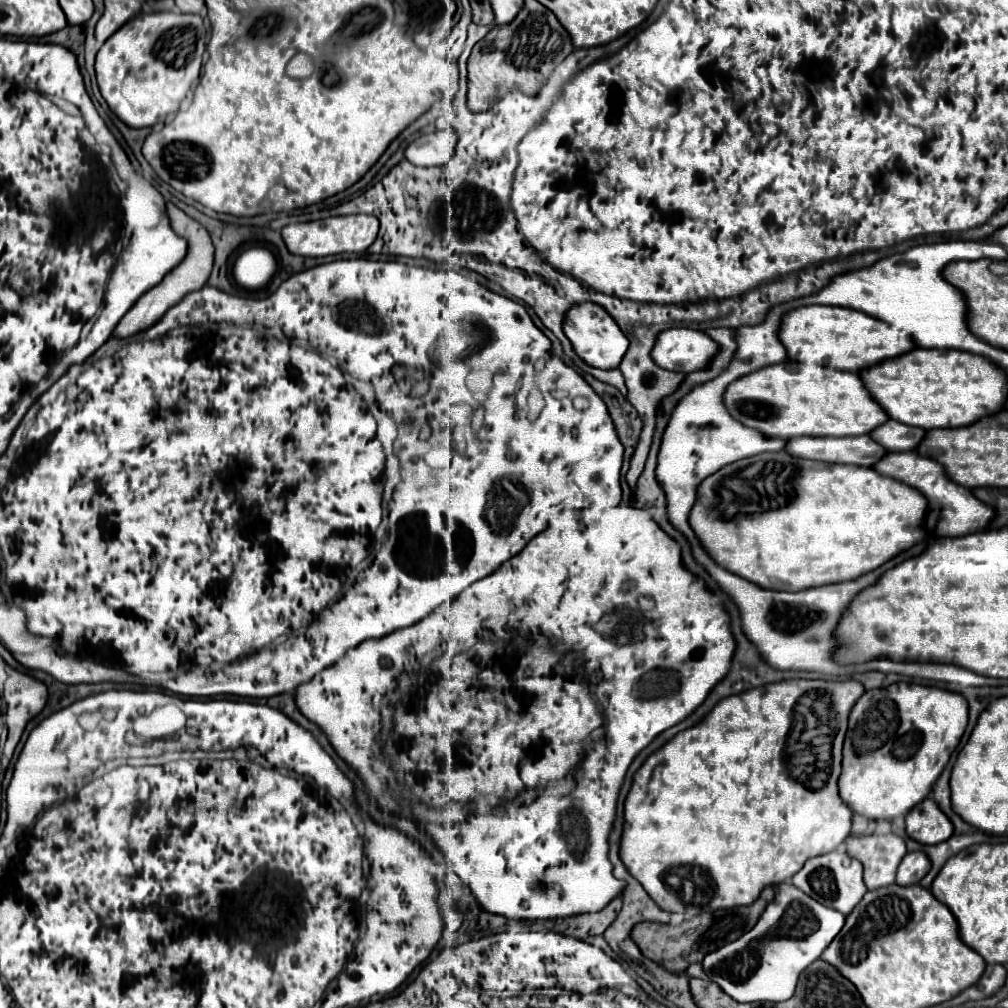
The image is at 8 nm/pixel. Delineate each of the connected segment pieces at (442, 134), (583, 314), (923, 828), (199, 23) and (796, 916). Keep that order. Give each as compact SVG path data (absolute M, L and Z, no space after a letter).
M435 131L417 137L407 149L405 149L405 159L411 161L413 165L423 165L423 167L435 167L435 165L445 165L453 151L455 151L455 133L449 131Z
M581 303L575 305L569 313L567 319L563 323L563 331L567 335L567 339L571 341L575 353L591 367L597 369L617 369L627 347L629 347L629 339L623 335L623 331L617 327L617 323L613 321L613 317L603 311L599 305L595 303Z
M925 799L909 811L907 833L923 845L937 845L953 835L953 823L933 799Z
M139 13L129 23L125 23L115 35L111 35L97 53L97 83L109 109L129 127L151 127L165 121L167 115L179 109L179 103L189 93L193 79L199 77L203 53L205 53L207 29L199 15L185 13Z
M779 883L773 901L749 933L705 955L705 973L735 1001L787 1001L795 991L801 971L821 957L843 923L845 917L839 911L817 903L791 883Z

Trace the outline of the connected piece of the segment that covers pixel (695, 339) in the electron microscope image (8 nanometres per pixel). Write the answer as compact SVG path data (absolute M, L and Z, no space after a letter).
M681 327L659 333L651 357L663 369L693 373L707 369L717 351L719 345L707 333Z

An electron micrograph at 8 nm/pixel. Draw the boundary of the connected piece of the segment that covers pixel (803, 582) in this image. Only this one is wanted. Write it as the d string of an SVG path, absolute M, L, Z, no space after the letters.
M785 451L781 453L761 453L755 457L747 457L735 463L725 465L717 473L709 475L697 489L697 503L691 509L689 523L709 555L719 563L725 565L731 573L737 573L745 579L751 579L751 583L757 583L765 589L777 589L777 591L805 591L809 587L821 587L829 583L843 583L849 579L857 579L869 571L875 571L883 563L891 561L895 555L901 551L911 549L919 541L925 539L925 511L927 511L927 499L921 491L917 491L911 485L905 485L903 481L883 477L871 467L857 467L857 465L829 464L823 461L809 461L809 459L799 459L793 457Z

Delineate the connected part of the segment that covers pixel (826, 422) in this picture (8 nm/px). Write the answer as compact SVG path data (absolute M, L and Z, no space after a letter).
M785 361L777 365L763 367L755 373L749 373L737 381L733 381L723 397L729 413L739 419L747 427L759 429L767 437L793 439L801 435L809 437L847 437L847 435L867 435L885 421L889 415L881 409L881 405L871 397L867 387L861 381L859 373L837 371L823 365L807 365L797 361Z

